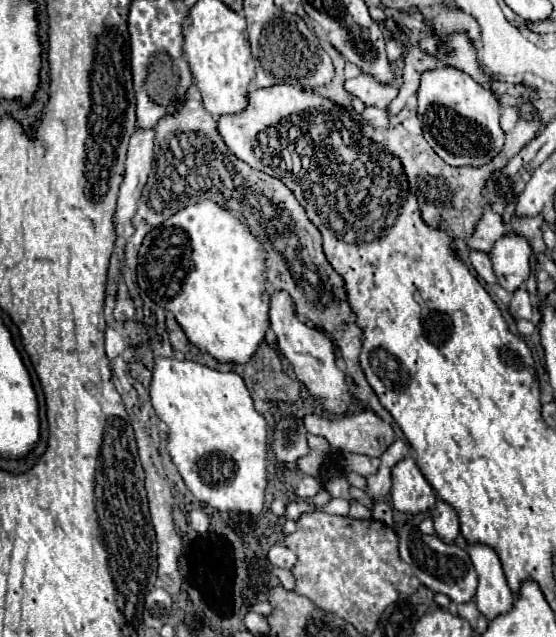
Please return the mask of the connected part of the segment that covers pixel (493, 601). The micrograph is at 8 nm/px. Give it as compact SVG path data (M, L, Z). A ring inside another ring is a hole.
M462 537L456 541L458 547L470 553L474 569L478 573L478 591L476 591L476 607L488 619L496 619L500 613L508 613L512 609L512 601L516 599L506 583L500 559L492 547L486 545L470 545Z

